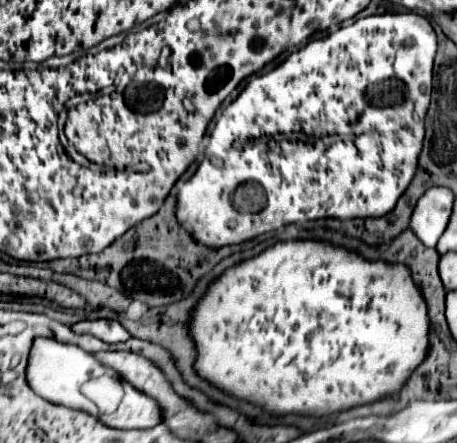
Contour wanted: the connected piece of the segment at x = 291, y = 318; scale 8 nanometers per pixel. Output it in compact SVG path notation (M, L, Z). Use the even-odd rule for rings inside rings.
M277 241L275 245L267 247L259 255L245 259L241 263L235 263L229 267L223 275L213 279L203 297L193 307L189 321L187 321L189 337L195 343L195 361L193 369L199 377L209 381L213 387L229 393L235 399L241 399L245 395L247 403L257 403L261 409L265 409L271 415L305 415L305 417L325 417L337 411L347 411L351 407L375 403L381 399L397 399L401 387L409 381L411 373L425 361L425 355L429 351L429 315L427 315L427 303L421 295L421 289L409 275L409 267L401 267L401 263L385 263L385 261L367 261L363 255L349 251L345 247L327 243L327 241Z

